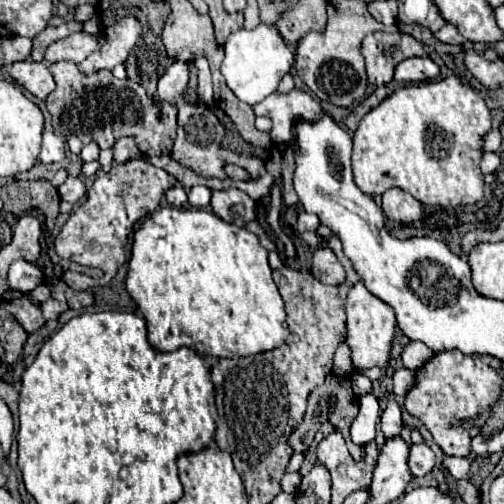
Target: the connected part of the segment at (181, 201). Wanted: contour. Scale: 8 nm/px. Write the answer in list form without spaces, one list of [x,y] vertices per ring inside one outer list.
[[[174,184],[170,190],[166,190],[166,200],[172,206],[184,206],[186,204],[186,192],[180,184]]]

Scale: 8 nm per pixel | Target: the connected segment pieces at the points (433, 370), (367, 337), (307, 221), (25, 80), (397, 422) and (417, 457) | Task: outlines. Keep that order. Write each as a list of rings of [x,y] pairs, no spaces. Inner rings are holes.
[[[458,350],[434,354],[420,370],[416,370],[414,386],[404,398],[410,416],[418,418],[434,436],[434,442],[448,456],[468,456],[470,434],[462,426],[464,420],[476,420],[484,410],[492,408],[502,392],[500,374],[480,358],[464,356]]]
[[[358,282],[348,292],[346,316],[348,316],[346,342],[352,348],[354,366],[358,366],[358,368],[378,366],[378,368],[382,368],[388,362],[390,346],[392,346],[392,338],[394,338],[394,328],[396,328],[394,310],[386,302],[382,302],[378,296],[368,292],[362,282]]]
[[[300,210],[298,214],[298,232],[306,232],[306,230],[318,230],[320,220],[316,214],[308,214],[304,210]]]
[[[34,60],[14,62],[8,72],[20,86],[24,86],[38,100],[46,100],[48,94],[56,88],[48,66],[42,62],[34,62]]]
[[[390,394],[388,396],[388,410],[380,418],[380,430],[382,430],[386,440],[392,440],[400,434],[400,430],[402,430],[402,418],[400,416],[402,416],[402,412],[400,412],[400,406],[396,402],[396,396]]]
[[[412,444],[410,446],[408,466],[410,466],[410,472],[416,478],[422,478],[428,472],[432,472],[434,464],[436,464],[436,456],[434,456],[434,452],[426,444]]]

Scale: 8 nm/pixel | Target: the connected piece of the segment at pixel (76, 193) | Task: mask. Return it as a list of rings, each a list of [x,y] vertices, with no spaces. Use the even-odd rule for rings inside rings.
[[[68,176],[66,182],[58,188],[58,192],[60,192],[62,200],[66,200],[70,204],[78,204],[86,194],[86,186],[78,176]]]

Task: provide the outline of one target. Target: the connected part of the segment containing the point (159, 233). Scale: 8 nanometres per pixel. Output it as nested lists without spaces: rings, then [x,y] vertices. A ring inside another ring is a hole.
[[[168,206],[152,212],[134,232],[126,290],[146,320],[148,342],[160,352],[188,346],[202,356],[240,358],[274,350],[288,336],[284,302],[272,280],[266,248],[252,232],[224,222],[210,210]]]

